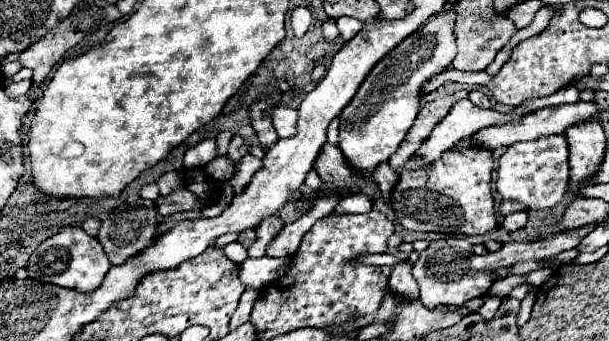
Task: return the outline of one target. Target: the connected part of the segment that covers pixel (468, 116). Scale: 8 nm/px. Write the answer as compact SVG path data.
M458 99L450 113L434 127L432 135L420 145L416 151L418 157L422 157L422 165L436 163L444 151L452 149L458 141L470 137L470 133L476 133L480 127L486 125L502 125L508 121L514 121L510 113L500 113L492 109L492 115L486 109L478 109L468 99Z

